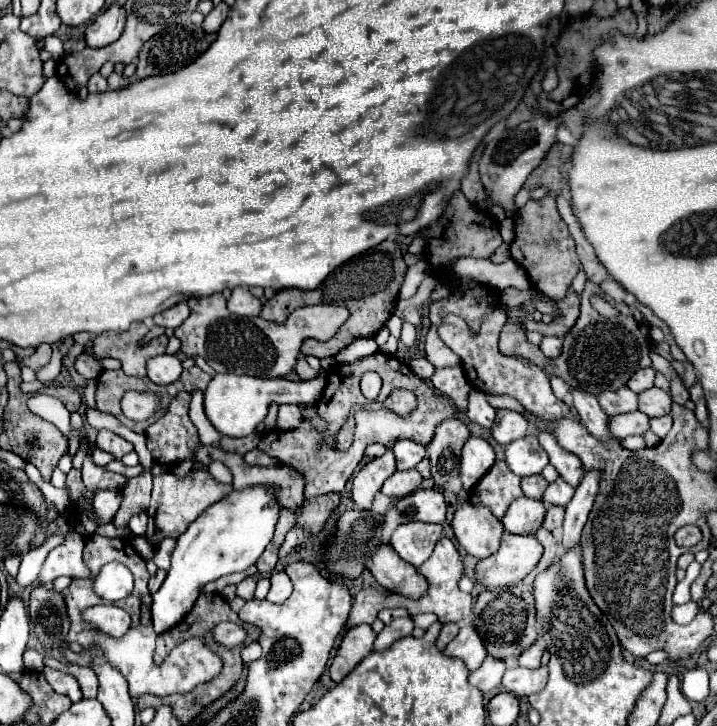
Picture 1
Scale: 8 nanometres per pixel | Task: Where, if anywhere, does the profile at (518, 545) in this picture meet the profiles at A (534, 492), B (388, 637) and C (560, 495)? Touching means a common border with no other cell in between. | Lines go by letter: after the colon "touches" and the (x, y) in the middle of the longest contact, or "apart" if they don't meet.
A: apart
B: apart
C: apart

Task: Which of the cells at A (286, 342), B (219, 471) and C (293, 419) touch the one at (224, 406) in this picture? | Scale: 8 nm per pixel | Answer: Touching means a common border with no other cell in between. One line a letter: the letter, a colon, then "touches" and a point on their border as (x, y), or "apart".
A: touches (250, 375)
B: apart
C: touches (289, 403)

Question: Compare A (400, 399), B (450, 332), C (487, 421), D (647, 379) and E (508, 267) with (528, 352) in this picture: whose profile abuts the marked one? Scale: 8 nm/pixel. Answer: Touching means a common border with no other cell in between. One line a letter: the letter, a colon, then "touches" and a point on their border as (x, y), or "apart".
A: apart
B: touches (518, 356)
C: apart
D: touches (635, 372)
E: apart

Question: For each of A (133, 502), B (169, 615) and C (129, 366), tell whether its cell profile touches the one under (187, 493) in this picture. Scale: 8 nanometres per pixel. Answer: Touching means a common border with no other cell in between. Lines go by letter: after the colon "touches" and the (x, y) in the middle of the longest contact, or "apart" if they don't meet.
A: touches (151, 494)
B: touches (203, 512)
C: apart

